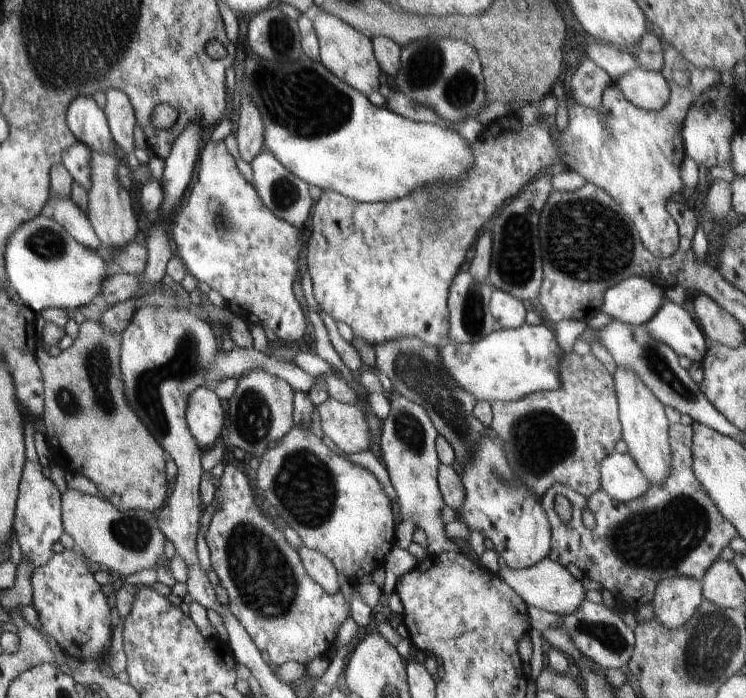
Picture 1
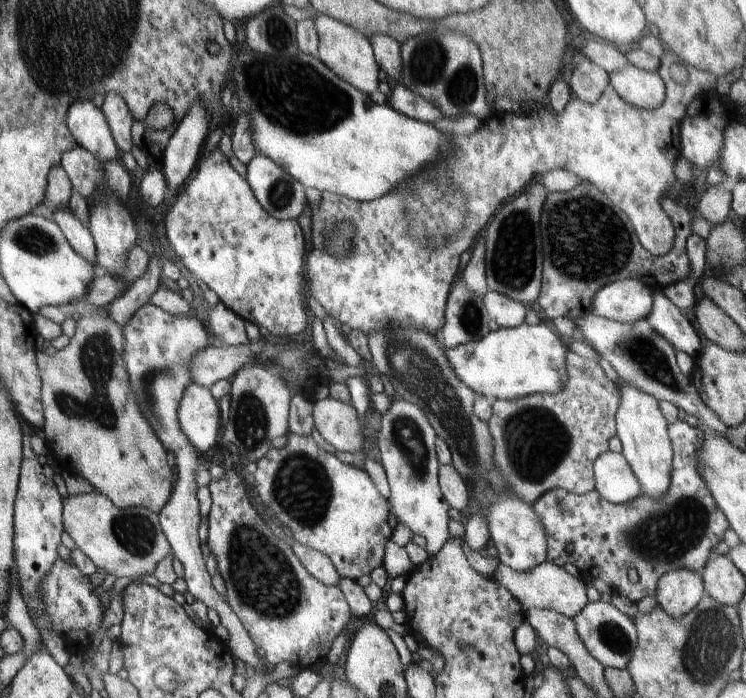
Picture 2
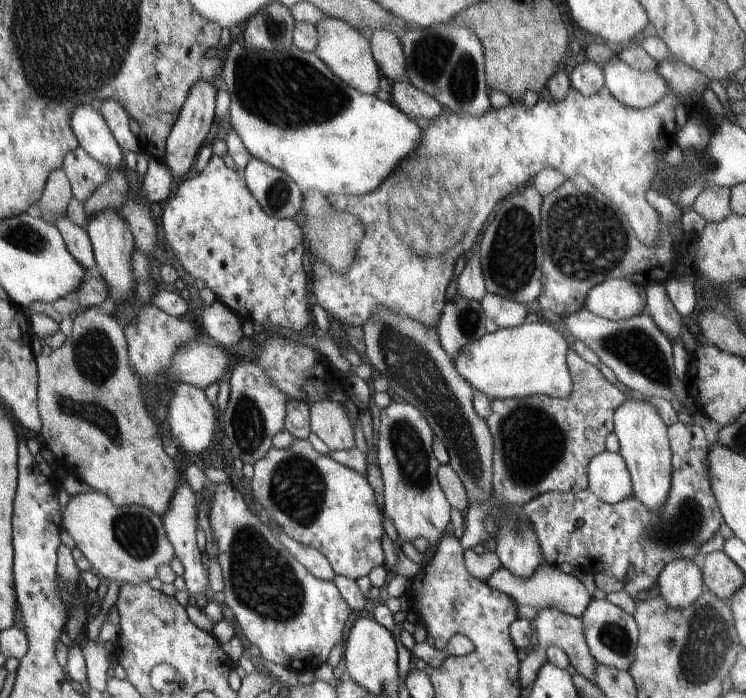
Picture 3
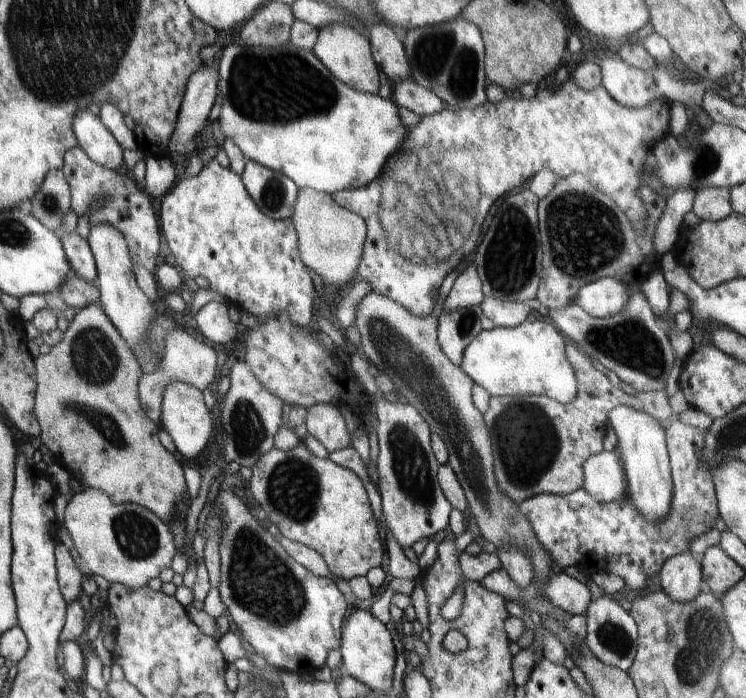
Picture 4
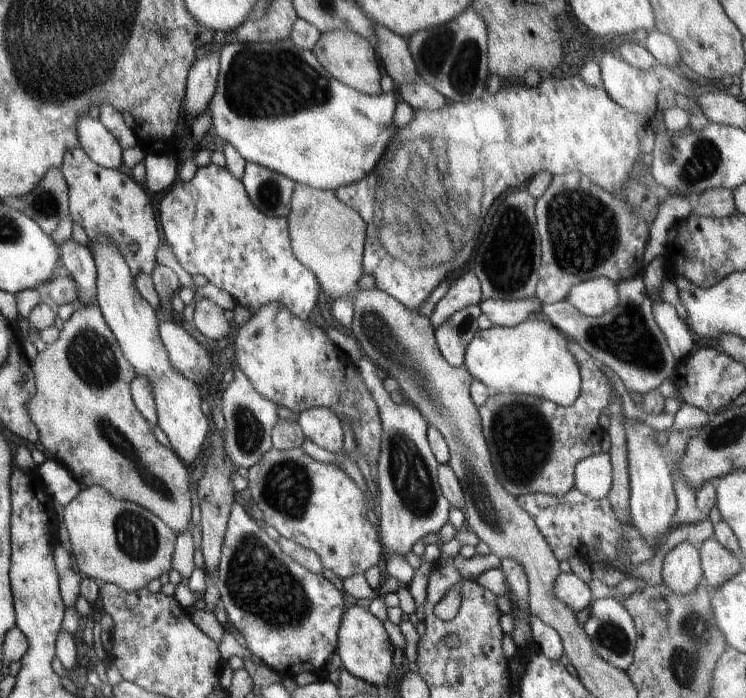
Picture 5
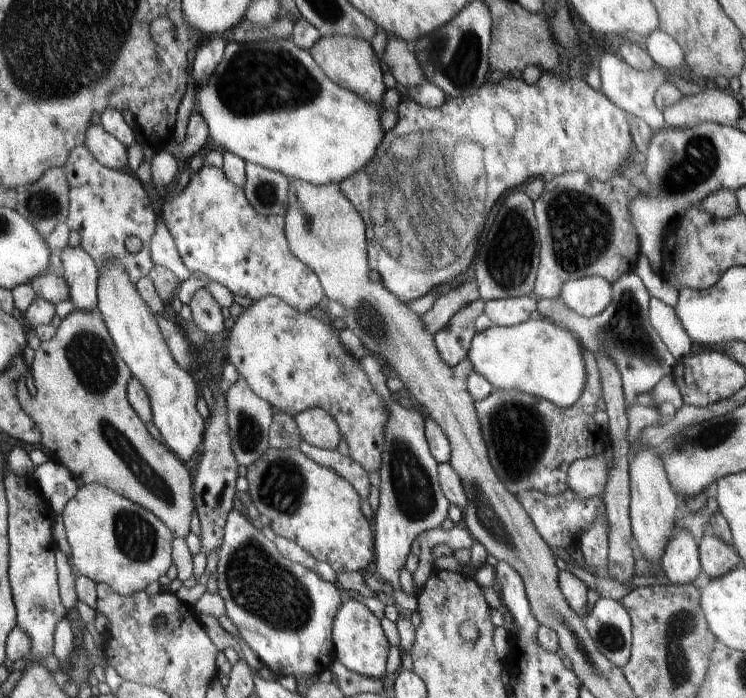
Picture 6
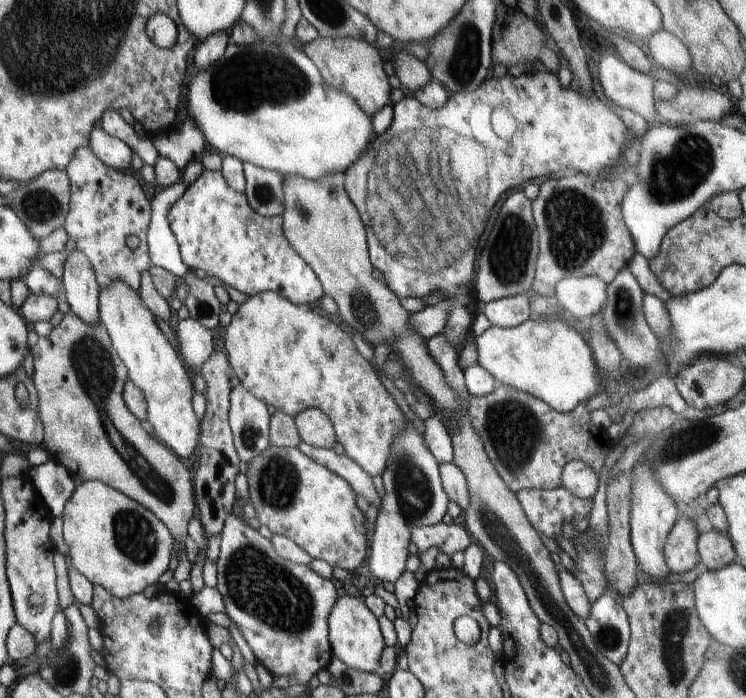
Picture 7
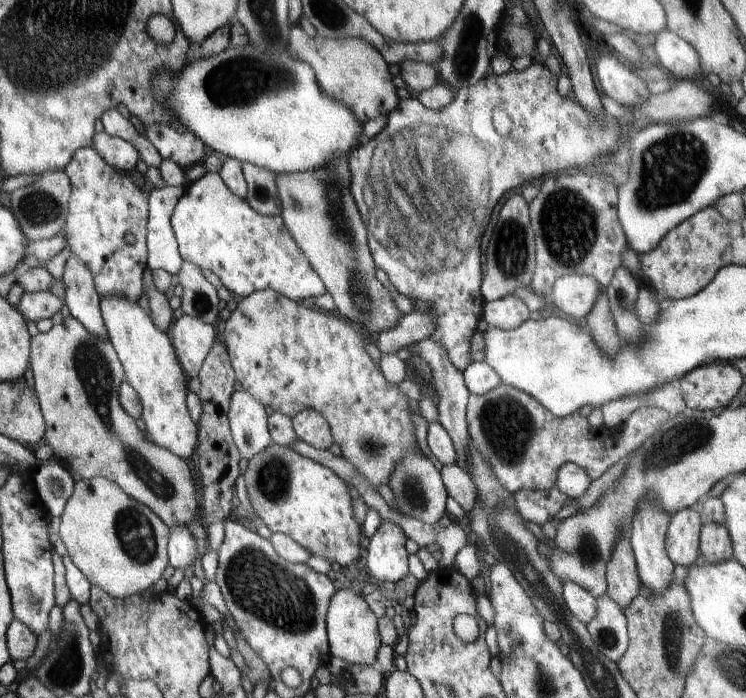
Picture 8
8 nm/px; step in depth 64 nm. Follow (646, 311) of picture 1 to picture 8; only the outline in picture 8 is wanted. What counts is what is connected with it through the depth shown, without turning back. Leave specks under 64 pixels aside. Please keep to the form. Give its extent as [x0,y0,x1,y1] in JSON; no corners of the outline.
[550,275,601,319]

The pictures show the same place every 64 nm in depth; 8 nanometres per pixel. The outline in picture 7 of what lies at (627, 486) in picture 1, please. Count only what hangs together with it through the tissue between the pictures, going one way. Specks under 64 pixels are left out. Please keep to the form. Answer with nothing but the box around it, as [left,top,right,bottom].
[562,460,600,499]

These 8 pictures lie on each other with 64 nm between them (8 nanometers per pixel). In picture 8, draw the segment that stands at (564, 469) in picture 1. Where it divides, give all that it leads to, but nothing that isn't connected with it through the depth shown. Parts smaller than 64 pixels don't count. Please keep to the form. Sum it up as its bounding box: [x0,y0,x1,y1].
[467,383,672,494]

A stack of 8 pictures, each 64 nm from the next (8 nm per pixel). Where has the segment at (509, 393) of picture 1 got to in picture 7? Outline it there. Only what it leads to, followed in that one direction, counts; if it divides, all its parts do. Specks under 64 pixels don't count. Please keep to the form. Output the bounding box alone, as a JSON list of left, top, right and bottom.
[474,317,603,414]

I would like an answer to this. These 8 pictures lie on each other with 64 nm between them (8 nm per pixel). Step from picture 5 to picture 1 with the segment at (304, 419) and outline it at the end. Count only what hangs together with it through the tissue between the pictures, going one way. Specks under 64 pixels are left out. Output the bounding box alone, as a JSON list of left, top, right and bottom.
[316,399,369,455]

